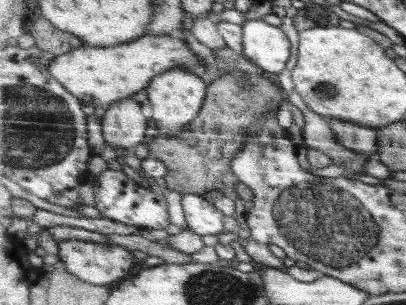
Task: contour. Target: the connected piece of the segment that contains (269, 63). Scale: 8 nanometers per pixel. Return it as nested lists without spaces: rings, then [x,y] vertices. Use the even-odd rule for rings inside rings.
[[[263,18],[245,23],[244,57],[264,70],[282,73],[292,59],[292,43],[280,26],[270,25]]]

